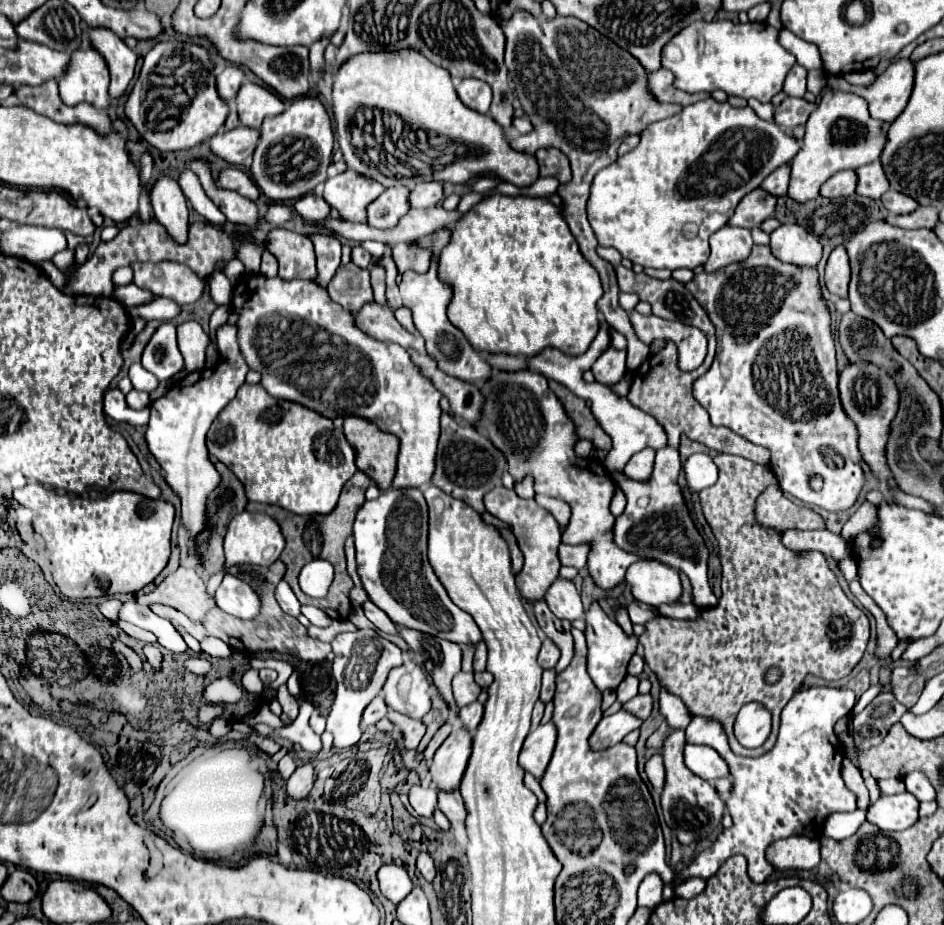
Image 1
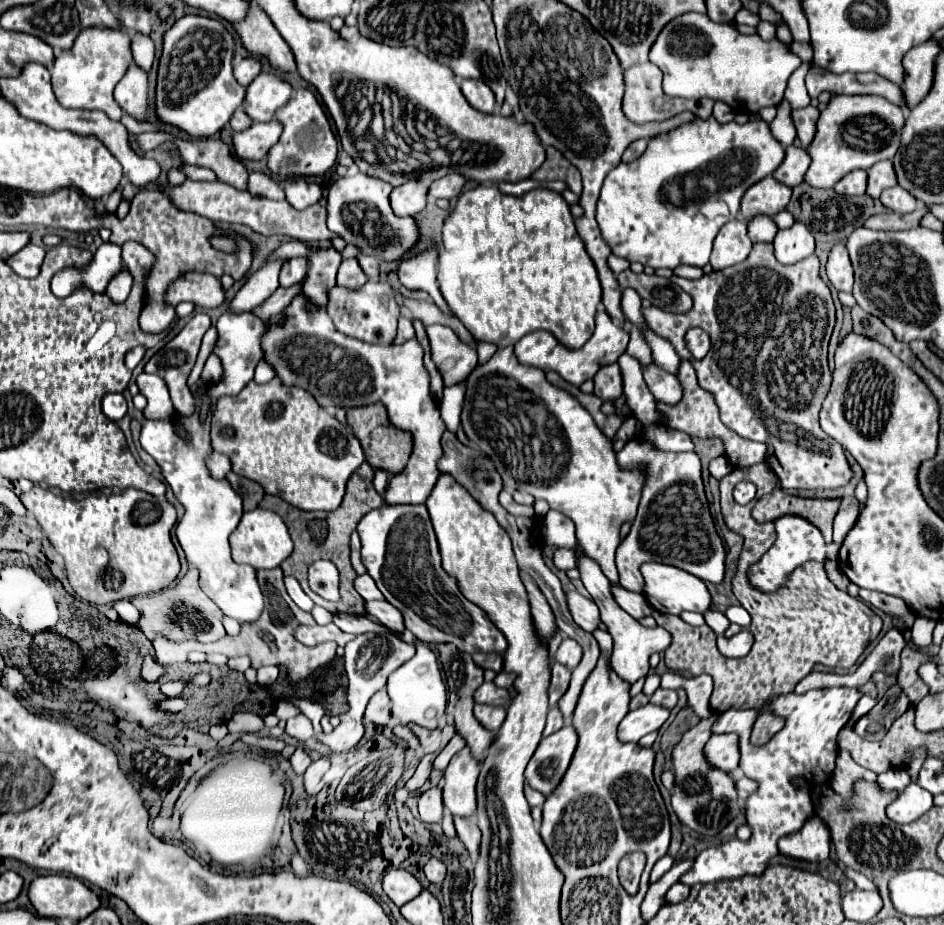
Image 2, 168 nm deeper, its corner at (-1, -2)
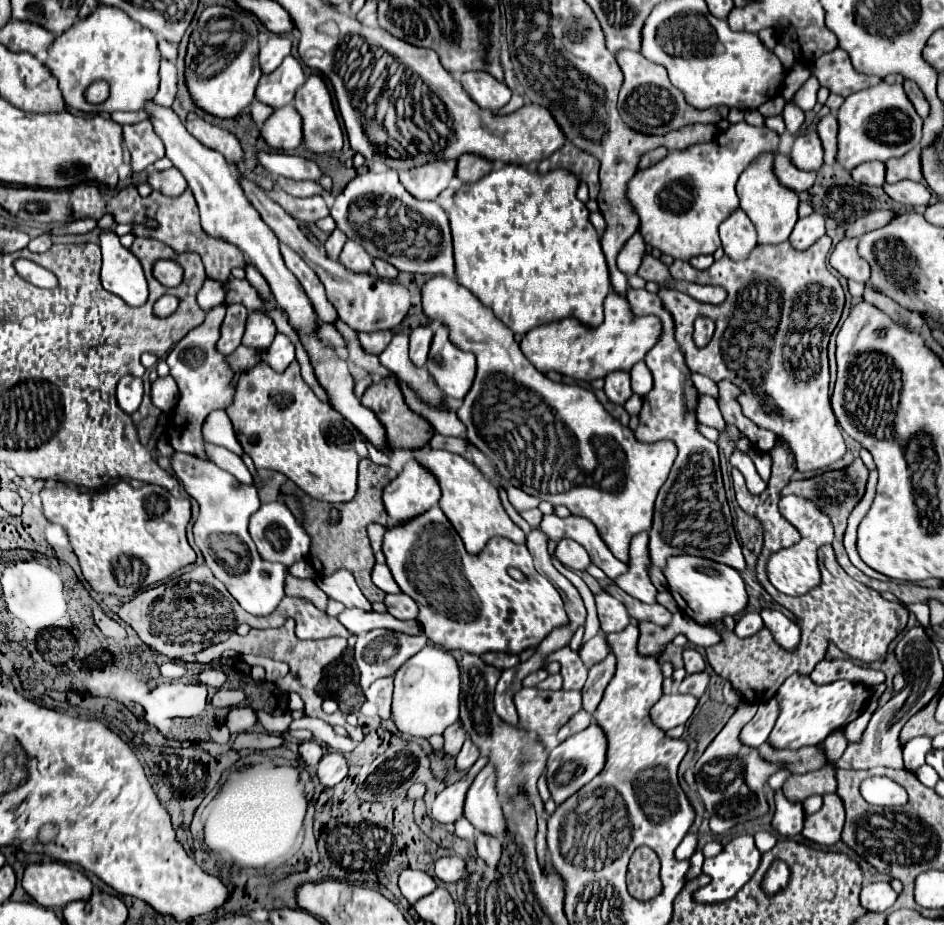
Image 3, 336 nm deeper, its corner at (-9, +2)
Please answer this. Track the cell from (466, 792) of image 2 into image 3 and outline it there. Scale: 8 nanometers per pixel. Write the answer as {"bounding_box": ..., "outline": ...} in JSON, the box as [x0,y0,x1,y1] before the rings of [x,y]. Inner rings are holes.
{"bounding_box":[465,764,505,836],"outline":[[[491,764],[475,776],[475,782],[467,792],[465,818],[483,834],[505,836],[505,814],[495,790],[495,772]]]}

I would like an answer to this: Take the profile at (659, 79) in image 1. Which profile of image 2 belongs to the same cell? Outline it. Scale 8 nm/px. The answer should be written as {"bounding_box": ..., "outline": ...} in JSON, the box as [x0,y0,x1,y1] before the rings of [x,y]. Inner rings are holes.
{"bounding_box":[623,62,713,122],"outline":[[[647,62],[647,64],[637,64],[629,70],[625,70],[625,98],[623,98],[623,112],[629,120],[633,122],[649,122],[649,120],[665,120],[665,118],[671,118],[683,110],[691,110],[695,116],[701,116],[701,118],[707,118],[711,116],[711,110],[713,110],[713,100],[709,98],[701,98],[701,100],[685,100],[685,98],[675,98],[675,96],[667,96],[663,90],[661,90],[661,78],[663,78],[663,72]]]}

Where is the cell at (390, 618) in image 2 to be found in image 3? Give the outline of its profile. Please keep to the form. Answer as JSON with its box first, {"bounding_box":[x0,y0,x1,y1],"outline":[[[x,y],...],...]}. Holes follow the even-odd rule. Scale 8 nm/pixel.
{"bounding_box":[385,592,417,620],"outline":[[[403,592],[401,594],[387,594],[385,606],[387,606],[387,612],[399,620],[413,620],[417,616],[415,600],[405,596]]]}

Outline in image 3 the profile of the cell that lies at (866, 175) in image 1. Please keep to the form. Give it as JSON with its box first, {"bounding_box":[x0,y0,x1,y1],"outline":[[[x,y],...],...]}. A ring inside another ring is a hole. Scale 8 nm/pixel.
{"bounding_box":[887,148,923,182],"outline":[[[913,148],[901,158],[891,158],[887,164],[887,182],[899,182],[899,180],[923,180],[921,172],[921,148]]]}

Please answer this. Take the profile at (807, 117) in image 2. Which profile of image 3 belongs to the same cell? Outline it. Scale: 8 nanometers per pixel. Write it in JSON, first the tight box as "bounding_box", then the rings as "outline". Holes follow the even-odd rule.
{"bounding_box":[817,114,837,166],"outline":[[[833,114],[825,116],[817,124],[817,132],[819,132],[823,148],[825,148],[825,164],[835,166],[835,158],[837,158],[837,118]]]}

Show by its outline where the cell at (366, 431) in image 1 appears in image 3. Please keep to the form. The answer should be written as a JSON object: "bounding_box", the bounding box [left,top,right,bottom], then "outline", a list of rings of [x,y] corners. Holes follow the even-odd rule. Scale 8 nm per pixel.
{"bounding_box":[361,376,435,450],"outline":[[[395,376],[379,378],[377,382],[373,382],[373,384],[365,390],[361,402],[363,402],[363,406],[371,408],[371,410],[377,414],[377,418],[381,420],[381,424],[383,424],[385,430],[387,430],[387,440],[389,440],[389,444],[391,444],[393,448],[397,448],[397,446],[407,448],[407,450],[409,450],[409,448],[423,448],[423,446],[429,444],[431,436],[435,434],[433,426],[431,426],[423,416],[419,416],[417,412],[413,412],[413,410],[407,406],[405,396],[403,396],[401,386],[399,386],[399,382],[397,382]]]}

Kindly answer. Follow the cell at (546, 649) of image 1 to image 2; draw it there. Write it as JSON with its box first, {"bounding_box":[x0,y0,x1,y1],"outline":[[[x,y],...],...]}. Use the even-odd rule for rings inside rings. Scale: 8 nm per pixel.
{"bounding_box":[553,638,581,670],"outline":[[[567,638],[567,640],[563,640],[561,646],[557,648],[553,660],[559,662],[559,664],[565,664],[569,670],[573,670],[573,668],[579,664],[579,660],[581,660],[581,646],[579,646],[575,640],[569,640],[569,638]]]}

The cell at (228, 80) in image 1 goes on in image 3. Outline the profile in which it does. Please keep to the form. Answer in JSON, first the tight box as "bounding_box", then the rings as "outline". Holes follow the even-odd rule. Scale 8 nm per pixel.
{"bounding_box":[259,36,291,74],"outline":[[[271,36],[259,52],[259,64],[263,74],[271,74],[283,62],[285,56],[291,54],[291,40],[285,36]]]}

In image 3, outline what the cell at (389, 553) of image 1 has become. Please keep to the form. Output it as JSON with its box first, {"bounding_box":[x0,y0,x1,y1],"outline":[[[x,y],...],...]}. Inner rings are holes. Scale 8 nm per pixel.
{"bounding_box":[383,506,569,656],"outline":[[[439,506],[409,520],[403,526],[387,530],[383,538],[383,552],[401,592],[411,596],[419,604],[417,620],[423,626],[425,636],[445,650],[465,650],[477,656],[485,652],[521,654],[525,648],[539,646],[551,630],[569,624],[557,588],[553,588],[553,584],[549,584],[545,576],[537,574],[533,566],[533,556],[525,544],[513,544],[511,540],[499,536],[489,540],[489,544],[479,554],[469,554],[461,544],[461,536],[457,536],[455,528],[449,524],[447,516]],[[509,568],[523,570],[527,574],[527,580],[513,580],[507,572]]]}

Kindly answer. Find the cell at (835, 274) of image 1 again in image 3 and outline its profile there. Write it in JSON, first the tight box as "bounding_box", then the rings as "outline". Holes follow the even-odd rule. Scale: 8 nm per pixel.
{"bounding_box":[829,238,871,282],"outline":[[[843,238],[843,240],[835,246],[829,262],[831,262],[831,266],[833,266],[841,276],[845,276],[845,278],[849,278],[849,280],[855,280],[855,282],[867,282],[867,280],[869,280],[869,274],[871,274],[871,268],[869,268],[869,264],[859,256],[857,244],[859,244],[857,238]]]}

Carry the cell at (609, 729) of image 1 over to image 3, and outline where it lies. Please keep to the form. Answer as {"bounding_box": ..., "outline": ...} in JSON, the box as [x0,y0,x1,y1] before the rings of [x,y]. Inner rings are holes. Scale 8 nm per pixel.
{"bounding_box":[651,694,697,730],"outline":[[[667,694],[653,708],[651,718],[659,728],[671,730],[679,724],[685,724],[697,706],[697,698],[689,694]]]}

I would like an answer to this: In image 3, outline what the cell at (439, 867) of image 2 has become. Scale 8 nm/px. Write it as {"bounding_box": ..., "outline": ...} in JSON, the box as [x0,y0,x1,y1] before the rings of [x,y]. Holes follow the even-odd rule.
{"bounding_box":[435,856,465,884],"outline":[[[447,856],[435,862],[435,876],[447,884],[461,880],[463,874],[465,874],[465,862],[459,856]]]}

